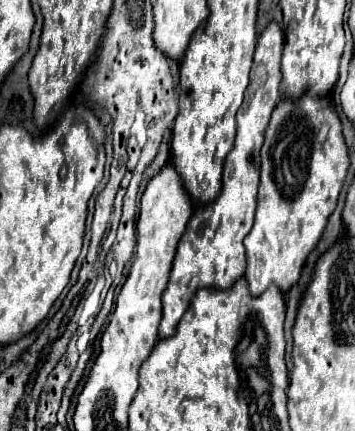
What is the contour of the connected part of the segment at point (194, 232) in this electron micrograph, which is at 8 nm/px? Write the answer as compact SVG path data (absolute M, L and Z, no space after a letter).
M270 23L258 37L254 63L250 71L250 83L242 107L236 113L236 141L226 157L222 173L222 191L216 201L196 207L188 227L178 243L178 251L172 263L170 281L162 295L162 321L160 337L176 333L178 321L188 311L192 295L200 287L232 287L246 271L244 237L250 233L256 211L256 195L260 183L260 149L264 143L264 131L270 121L270 113L280 99L280 57L282 57L284 33L278 23Z

